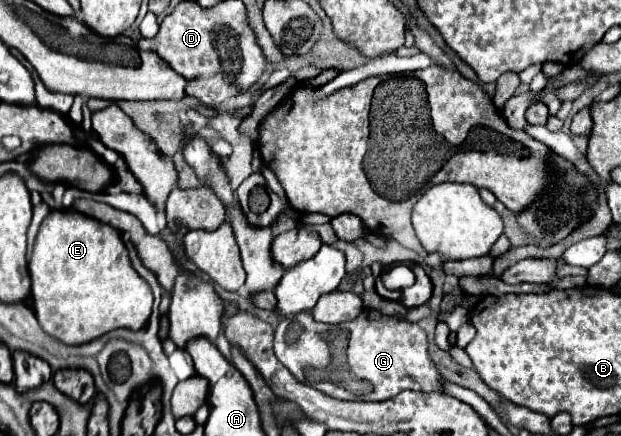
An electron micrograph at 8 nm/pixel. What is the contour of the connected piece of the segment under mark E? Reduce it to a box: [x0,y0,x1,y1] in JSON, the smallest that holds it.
[29,209,153,345]

